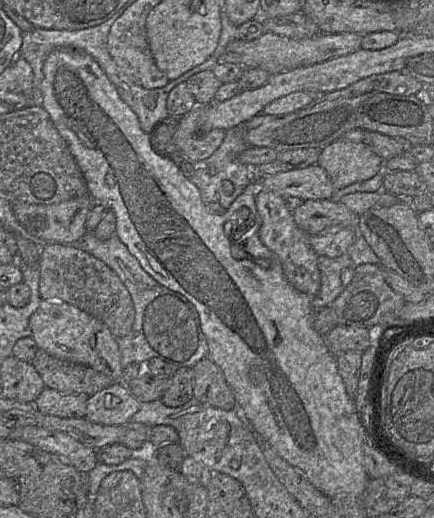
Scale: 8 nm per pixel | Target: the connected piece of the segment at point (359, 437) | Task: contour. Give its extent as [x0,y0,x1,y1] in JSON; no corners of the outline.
[39,48,369,498]

